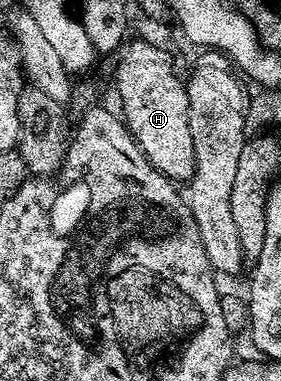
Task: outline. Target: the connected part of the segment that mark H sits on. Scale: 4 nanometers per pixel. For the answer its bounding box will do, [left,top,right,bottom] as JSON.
[116,40,196,182]

